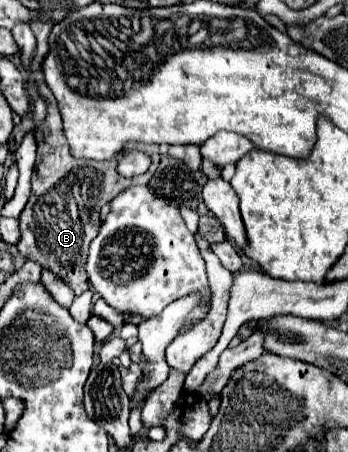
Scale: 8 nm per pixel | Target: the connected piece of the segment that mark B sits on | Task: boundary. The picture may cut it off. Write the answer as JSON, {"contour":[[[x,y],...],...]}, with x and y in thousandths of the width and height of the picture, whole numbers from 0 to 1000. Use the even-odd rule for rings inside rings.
{"contour":[[[101,49],[101,53],[89,53],[89,62],[106,80],[106,115],[95,128],[95,155],[101,155],[101,177],[106,177],[112,204],[135,226],[135,261],[118,279],[101,283],[106,363],[95,376],[83,447],[55,478],[60,531],[49,535],[49,558],[78,575],[106,580],[118,593],[158,602],[216,646],[216,655],[233,655],[244,642],[256,642],[256,619],[250,619],[250,602],[244,602],[250,549],[296,496],[284,482],[284,465],[296,451],[290,438],[330,438],[348,420],[388,412],[388,407],[417,412],[440,394],[440,385],[457,367],[457,332],[451,332],[451,323],[428,323],[428,319],[405,323],[405,332],[417,332],[417,341],[434,350],[434,367],[417,385],[388,389],[388,394],[359,394],[336,381],[336,363],[342,363],[336,350],[307,354],[307,358],[210,350],[198,336],[187,292],[181,292],[181,270],[175,270],[175,252],[164,239],[164,221],[147,208],[147,199],[135,195],[124,164],[118,164],[118,133],[129,128],[129,119],[141,111],[135,80],[141,80],[152,53],[147,49]]]}

